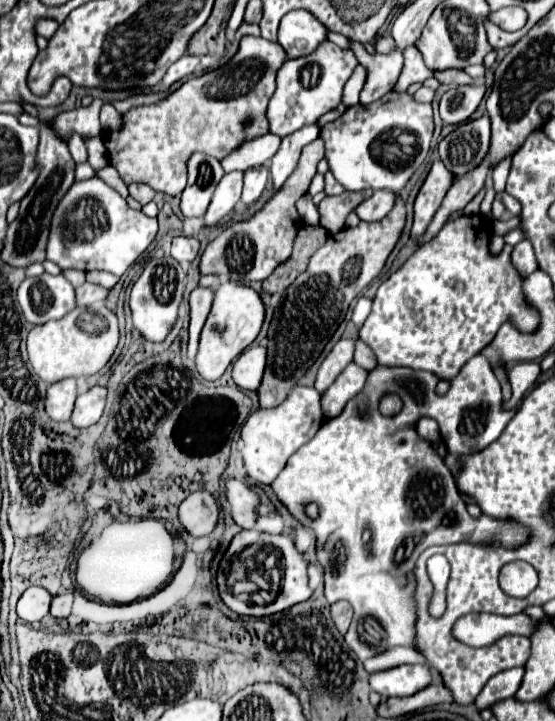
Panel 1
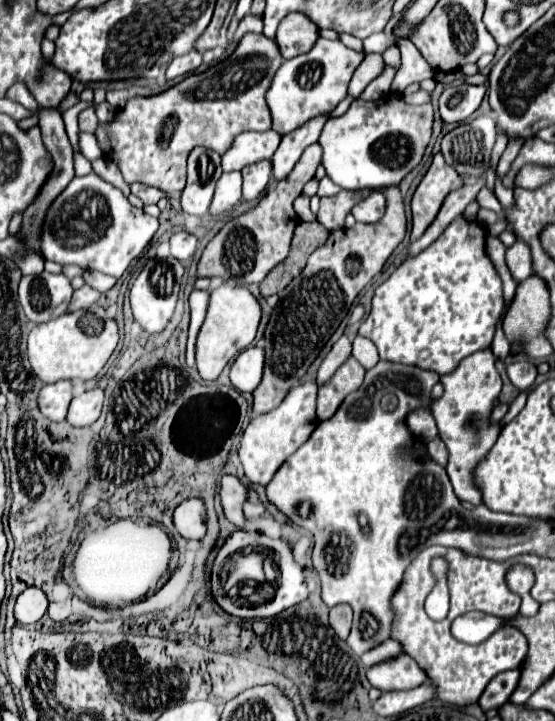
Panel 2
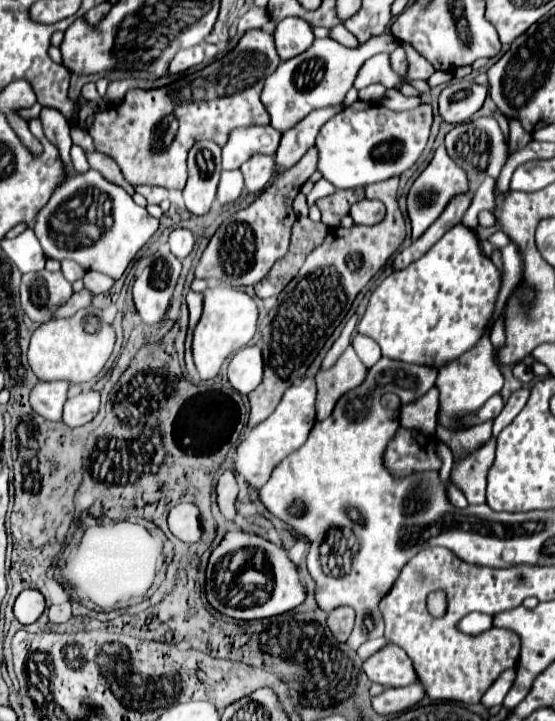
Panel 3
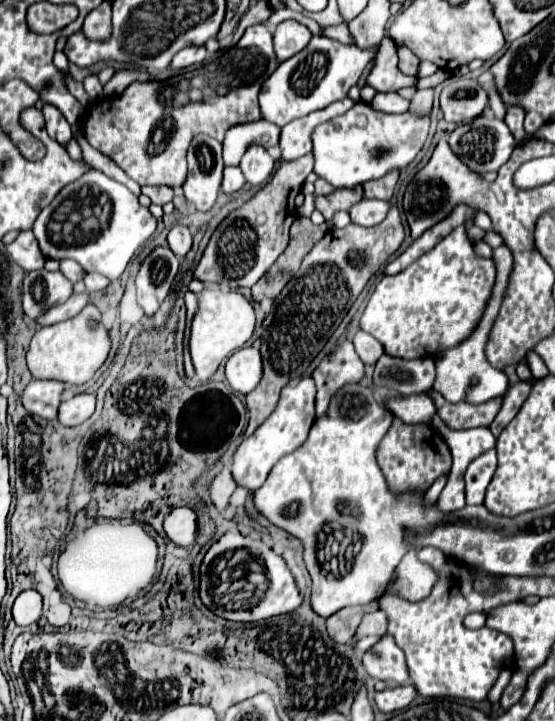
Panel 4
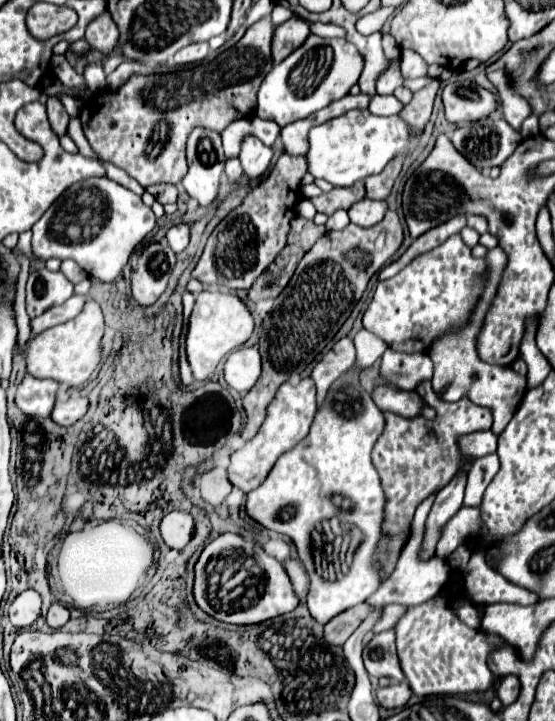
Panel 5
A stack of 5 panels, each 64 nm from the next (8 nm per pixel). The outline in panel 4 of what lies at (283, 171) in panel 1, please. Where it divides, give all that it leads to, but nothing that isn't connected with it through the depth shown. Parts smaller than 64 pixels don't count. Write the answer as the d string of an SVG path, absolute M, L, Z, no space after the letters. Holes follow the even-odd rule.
M344 98L336 104L330 104L322 110L310 112L308 116L294 120L292 124L282 128L280 134L280 150L282 150L282 162L292 162L304 154L308 154L312 150L312 132L316 126L324 124L326 120L332 120L340 114L344 114L348 108L354 106L354 100Z

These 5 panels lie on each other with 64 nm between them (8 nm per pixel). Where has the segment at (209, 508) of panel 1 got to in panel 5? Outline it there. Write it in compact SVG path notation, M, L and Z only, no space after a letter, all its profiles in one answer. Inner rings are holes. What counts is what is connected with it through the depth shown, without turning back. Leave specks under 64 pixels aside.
M174 510L174 512L170 512L170 514L164 516L164 520L160 524L160 532L162 532L164 542L170 548L182 550L192 540L192 534L194 534L194 518L188 512Z

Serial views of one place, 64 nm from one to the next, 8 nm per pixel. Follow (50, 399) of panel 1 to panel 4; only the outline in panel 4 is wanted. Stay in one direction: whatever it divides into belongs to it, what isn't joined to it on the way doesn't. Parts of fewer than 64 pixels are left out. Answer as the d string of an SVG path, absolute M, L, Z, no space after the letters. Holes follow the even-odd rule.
M32 380L22 394L22 404L24 408L28 408L28 412L36 416L42 416L46 420L56 420L62 392L64 392L64 382Z

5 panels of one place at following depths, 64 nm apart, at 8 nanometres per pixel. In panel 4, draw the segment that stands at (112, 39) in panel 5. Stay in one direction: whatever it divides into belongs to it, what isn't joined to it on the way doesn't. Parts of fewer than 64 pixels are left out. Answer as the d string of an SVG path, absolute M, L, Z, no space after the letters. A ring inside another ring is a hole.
M102 2L98 8L94 8L92 12L88 12L88 16L84 18L84 32L88 38L106 38L110 32L110 16L112 16L112 8L110 2Z

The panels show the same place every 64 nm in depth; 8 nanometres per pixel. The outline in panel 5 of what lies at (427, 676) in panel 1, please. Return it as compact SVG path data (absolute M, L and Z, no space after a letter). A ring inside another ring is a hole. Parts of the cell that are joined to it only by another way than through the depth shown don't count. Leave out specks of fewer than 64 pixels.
M394 630L380 632L372 638L372 642L364 648L364 666L370 676L374 678L390 678L396 682L406 680L402 668L400 668L400 658L396 654L396 644L394 644Z

